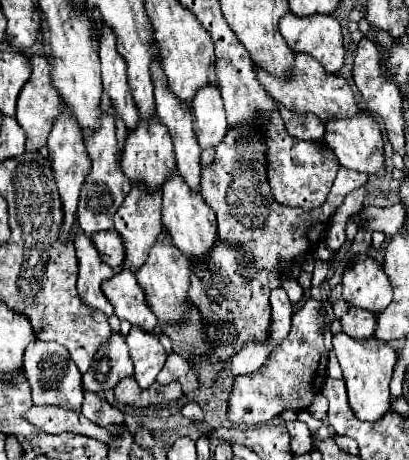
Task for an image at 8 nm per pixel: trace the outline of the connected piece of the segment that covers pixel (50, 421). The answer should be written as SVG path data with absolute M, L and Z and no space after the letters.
M32 406L26 412L26 418L44 432L78 432L102 442L110 440L108 434L98 434L100 426L88 420L80 410L70 410L64 406Z

